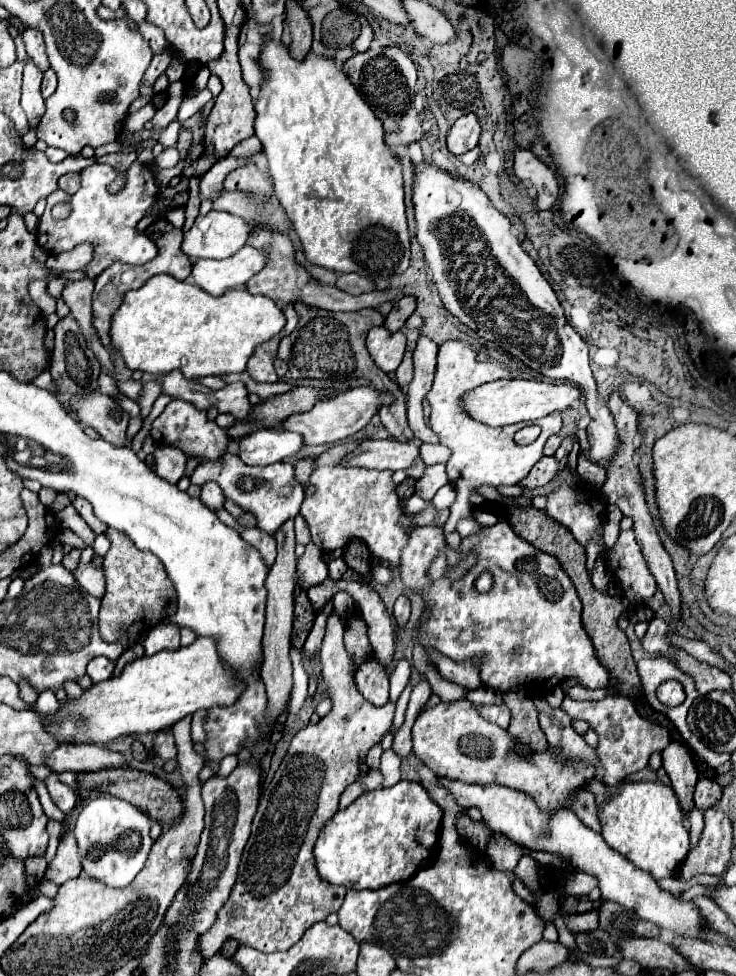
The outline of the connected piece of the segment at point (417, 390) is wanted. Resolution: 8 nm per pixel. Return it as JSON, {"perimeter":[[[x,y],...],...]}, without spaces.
{"perimeter":[[[419,334],[415,352],[413,352],[413,362],[415,362],[415,374],[413,380],[407,388],[407,412],[409,412],[409,426],[415,434],[417,440],[427,442],[427,444],[439,444],[439,436],[425,426],[423,420],[423,396],[429,392],[433,374],[435,374],[435,360],[437,356],[437,346],[431,342],[431,338],[425,338],[425,334]]]}

